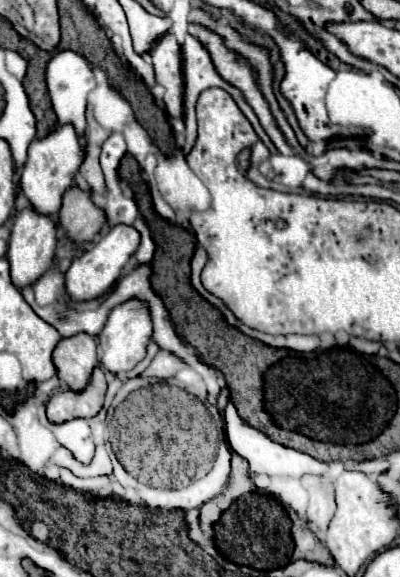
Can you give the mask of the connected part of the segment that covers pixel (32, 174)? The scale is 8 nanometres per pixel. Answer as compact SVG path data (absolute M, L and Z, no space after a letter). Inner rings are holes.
M72 123L58 125L56 131L46 135L44 139L34 139L28 149L28 159L24 163L20 185L24 195L30 199L32 207L42 215L54 215L62 207L62 195L74 183L74 175L78 173L82 161L86 157L84 137L74 129Z

